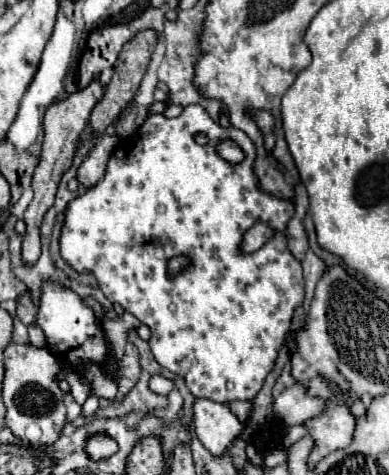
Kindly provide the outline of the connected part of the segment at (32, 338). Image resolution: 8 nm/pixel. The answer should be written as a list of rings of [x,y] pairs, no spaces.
[[[31,324],[28,327],[28,332],[29,342],[33,344],[33,346],[39,346],[39,348],[45,348],[45,346],[47,346],[47,338],[45,338],[45,334],[43,334],[43,330],[41,330],[39,326]]]

